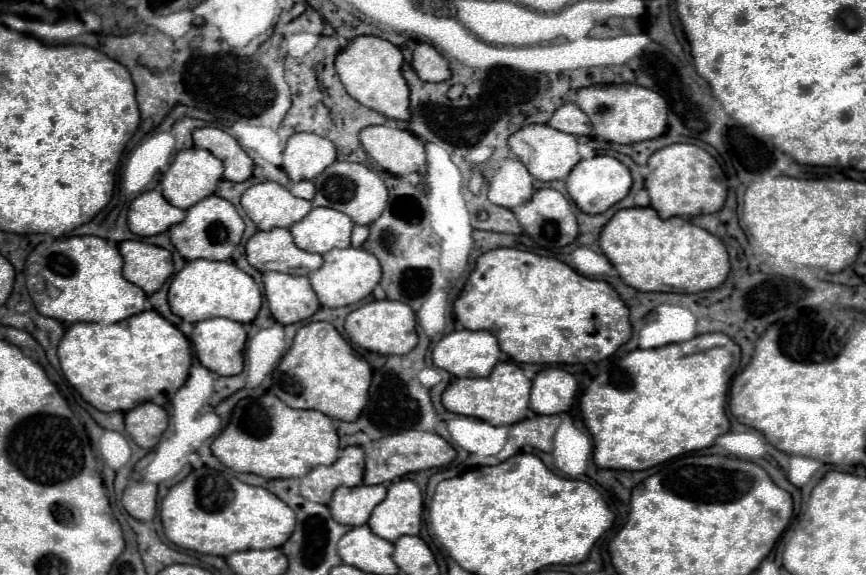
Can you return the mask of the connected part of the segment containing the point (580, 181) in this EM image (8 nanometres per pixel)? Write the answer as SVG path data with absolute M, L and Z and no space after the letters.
M594 156L590 160L580 160L566 178L566 188L572 202L586 214L602 214L618 200L622 200L632 186L630 170L612 156Z

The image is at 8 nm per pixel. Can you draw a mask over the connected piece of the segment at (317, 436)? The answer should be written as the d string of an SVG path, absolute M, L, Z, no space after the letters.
M272 394L240 400L226 430L212 442L212 454L236 472L252 472L262 478L302 478L316 466L330 466L338 458L338 432L332 418L316 410L294 410Z

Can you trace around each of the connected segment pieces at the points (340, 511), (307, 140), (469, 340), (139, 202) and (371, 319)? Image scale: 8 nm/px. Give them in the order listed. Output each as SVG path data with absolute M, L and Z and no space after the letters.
M342 486L332 496L328 508L332 510L332 518L346 526L364 526L372 514L372 510L386 498L386 486Z
M300 132L288 138L282 168L292 182L302 182L314 180L332 162L336 162L336 146L330 140Z
M486 330L452 332L432 350L434 366L456 378L484 378L498 364L498 358L498 342Z
M158 190L142 192L134 198L128 210L128 226L136 236L148 238L166 232L170 226L184 220L184 210L166 202Z
M372 300L346 316L346 335L351 344L376 352L376 354L408 354L418 344L416 316L404 302L394 300Z

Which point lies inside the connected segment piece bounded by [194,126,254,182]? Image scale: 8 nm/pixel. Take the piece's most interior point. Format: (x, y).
(238, 166)

